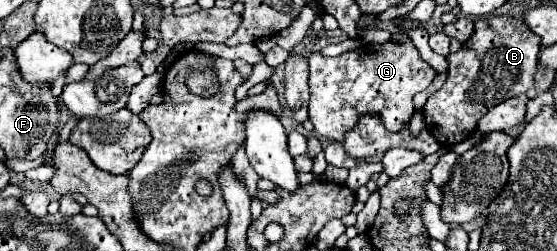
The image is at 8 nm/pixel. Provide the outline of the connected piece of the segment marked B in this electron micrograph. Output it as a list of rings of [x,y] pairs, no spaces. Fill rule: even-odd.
[[[487,17],[475,21],[475,33],[463,47],[449,55],[445,85],[435,91],[423,109],[425,125],[441,145],[455,145],[475,133],[477,121],[495,105],[527,93],[533,85],[541,39],[515,17]]]

